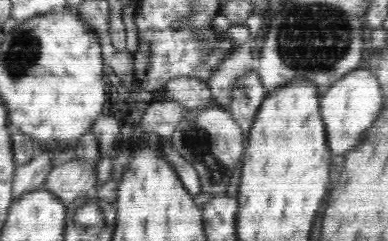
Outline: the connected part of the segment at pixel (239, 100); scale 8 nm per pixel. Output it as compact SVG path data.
M257 69L242 74L235 81L228 107L237 125L244 131L248 131L254 125L259 105L266 94Z

